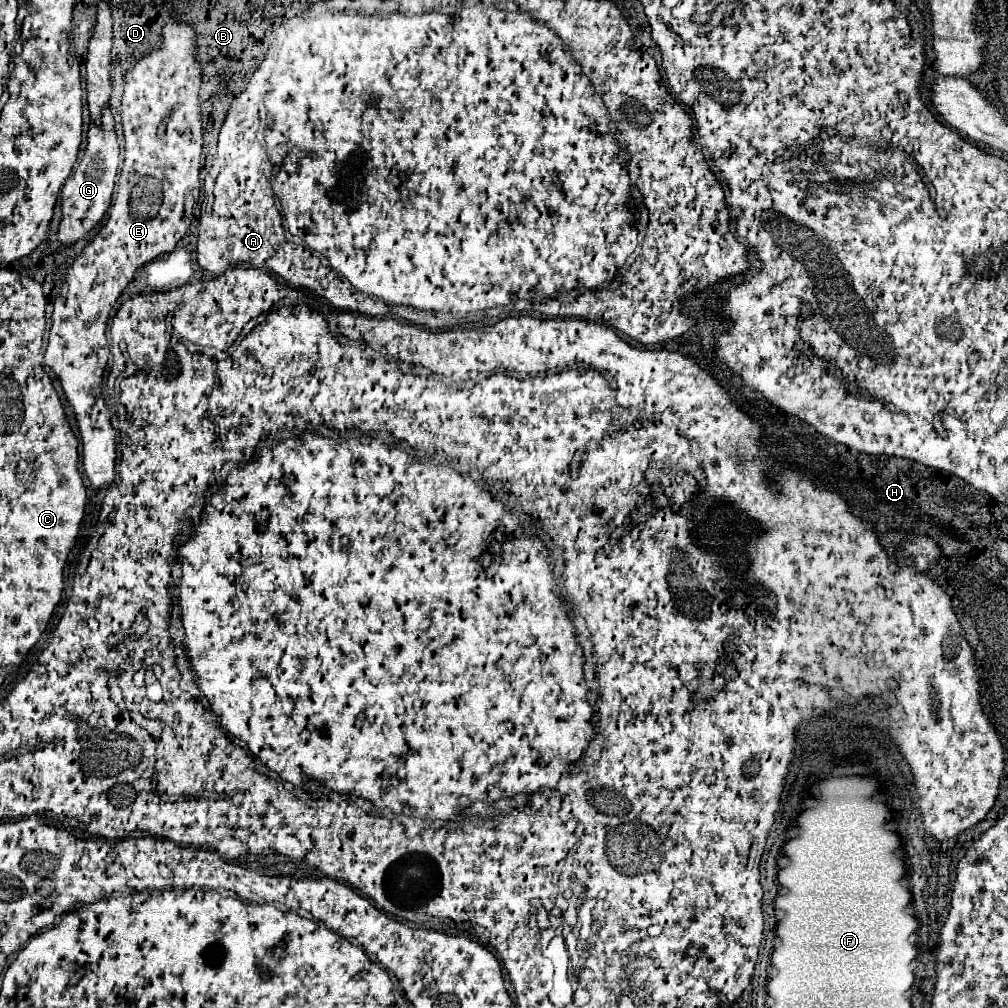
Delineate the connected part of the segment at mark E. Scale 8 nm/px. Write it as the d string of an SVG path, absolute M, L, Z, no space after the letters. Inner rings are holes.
M172 19L166 21L166 27L164 27L164 43L160 49L152 51L148 57L140 59L136 63L136 67L126 75L126 85L124 85L124 95L122 95L122 127L124 127L124 161L122 161L122 171L120 171L120 179L118 179L118 193L116 193L116 199L114 199L114 205L110 207L110 217L108 217L108 223L100 229L100 233L88 243L88 247L82 251L82 255L70 265L68 269L68 275L66 275L66 281L54 301L54 313L52 313L52 329L50 329L50 335L48 335L48 347L46 347L46 353L44 353L44 363L56 373L56 377L60 379L62 383L62 389L66 393L66 399L68 403L72 405L74 413L76 413L76 419L78 419L78 429L80 429L80 435L82 435L82 443L84 443L84 473L86 477L90 479L92 487L100 489L104 485L108 485L108 481L114 479L114 459L116 459L116 451L114 451L114 429L110 425L110 413L108 409L104 407L104 401L102 401L102 375L104 375L104 369L108 365L108 357L110 357L110 347L108 347L108 341L106 341L106 328L108 323L108 317L114 309L114 303L116 299L120 297L120 293L126 289L126 285L132 281L134 273L148 261L164 255L164 253L172 253L176 243L186 235L186 231L190 229L192 225L192 217L194 217L194 205L198 201L198 189L200 189L200 153L202 153L202 121L200 121L200 105L198 105L198 89L200 89L200 65L196 65L196 57L194 57L194 33L188 25L178 25L174 23ZM82 259L90 261L88 267L92 267L92 271L86 271L82 267Z

